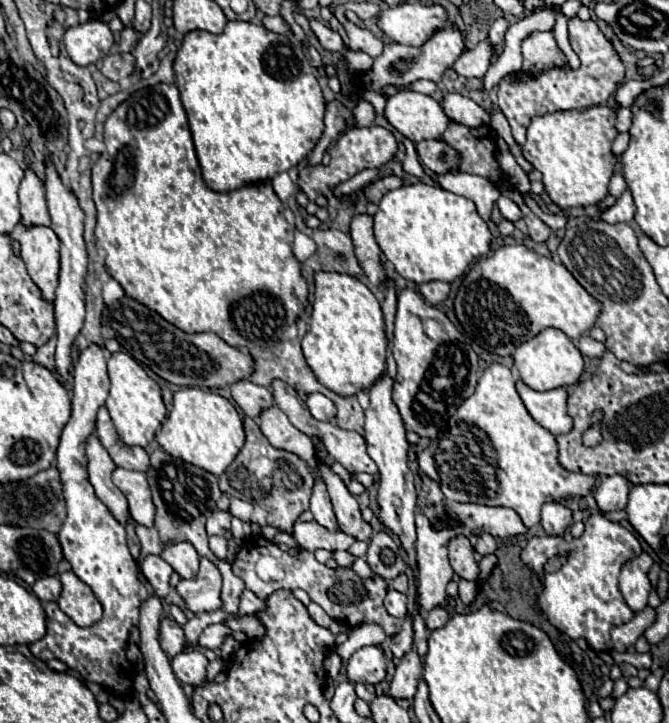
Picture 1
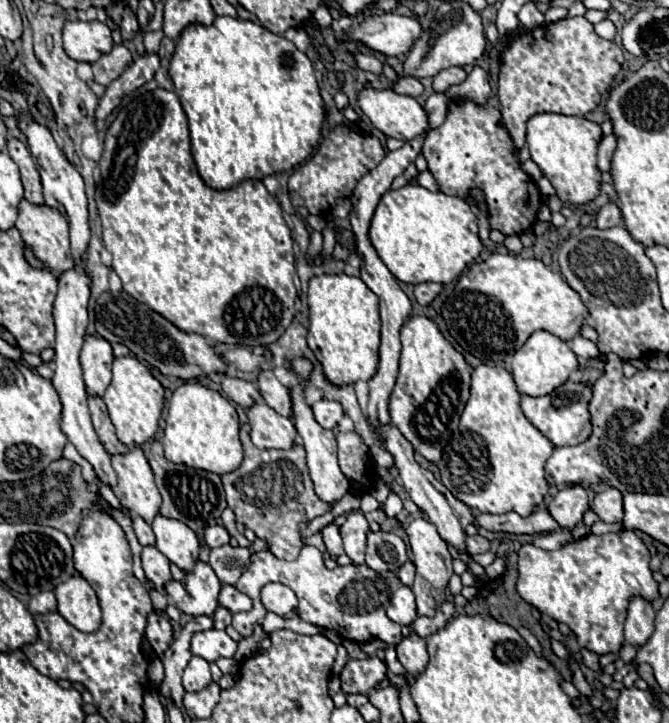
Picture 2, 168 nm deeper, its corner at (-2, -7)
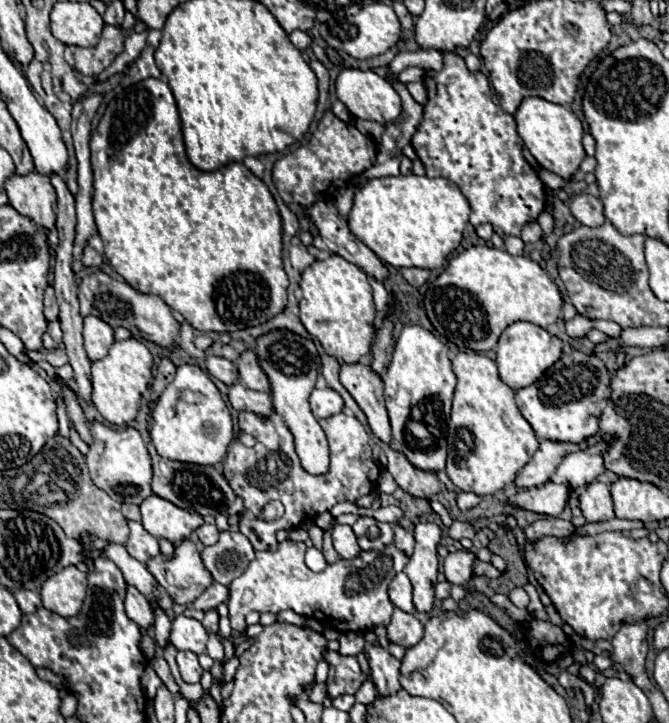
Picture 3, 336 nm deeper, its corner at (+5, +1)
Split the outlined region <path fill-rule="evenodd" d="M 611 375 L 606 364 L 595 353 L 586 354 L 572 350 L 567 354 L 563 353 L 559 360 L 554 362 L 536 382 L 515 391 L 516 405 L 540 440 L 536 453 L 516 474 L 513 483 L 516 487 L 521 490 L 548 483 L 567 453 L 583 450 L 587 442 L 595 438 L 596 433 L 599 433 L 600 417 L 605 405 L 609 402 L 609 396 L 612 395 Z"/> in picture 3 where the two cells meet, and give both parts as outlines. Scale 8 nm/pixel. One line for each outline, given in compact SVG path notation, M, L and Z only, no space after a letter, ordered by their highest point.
M563 353L536 382L515 391L515 402L536 437L561 443L585 443L599 433L599 421L612 395L611 373L595 353Z
M541 439L536 453L516 474L514 485L521 489L542 486L550 481L564 456L586 448L585 443L561 443Z

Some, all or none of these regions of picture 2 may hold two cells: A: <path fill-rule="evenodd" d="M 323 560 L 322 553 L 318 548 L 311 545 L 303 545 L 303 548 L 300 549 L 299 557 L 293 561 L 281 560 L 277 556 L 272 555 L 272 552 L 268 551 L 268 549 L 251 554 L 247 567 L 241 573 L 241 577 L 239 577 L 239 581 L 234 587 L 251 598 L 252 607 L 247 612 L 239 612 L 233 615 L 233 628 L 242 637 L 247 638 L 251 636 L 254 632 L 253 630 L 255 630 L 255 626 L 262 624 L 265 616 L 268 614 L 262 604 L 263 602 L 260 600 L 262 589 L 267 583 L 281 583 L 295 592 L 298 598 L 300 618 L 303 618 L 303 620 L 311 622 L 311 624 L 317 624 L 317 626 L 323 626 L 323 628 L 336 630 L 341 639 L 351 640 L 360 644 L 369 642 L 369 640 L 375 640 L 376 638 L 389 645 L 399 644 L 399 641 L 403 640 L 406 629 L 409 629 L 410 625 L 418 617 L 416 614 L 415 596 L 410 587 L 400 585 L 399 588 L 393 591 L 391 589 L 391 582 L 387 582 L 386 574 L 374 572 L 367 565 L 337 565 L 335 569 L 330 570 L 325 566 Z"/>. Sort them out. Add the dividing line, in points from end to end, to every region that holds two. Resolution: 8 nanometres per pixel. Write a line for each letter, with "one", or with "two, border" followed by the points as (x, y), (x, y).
A: two, border (393, 591), (389, 597), (385, 612), (391, 619), (406, 628)

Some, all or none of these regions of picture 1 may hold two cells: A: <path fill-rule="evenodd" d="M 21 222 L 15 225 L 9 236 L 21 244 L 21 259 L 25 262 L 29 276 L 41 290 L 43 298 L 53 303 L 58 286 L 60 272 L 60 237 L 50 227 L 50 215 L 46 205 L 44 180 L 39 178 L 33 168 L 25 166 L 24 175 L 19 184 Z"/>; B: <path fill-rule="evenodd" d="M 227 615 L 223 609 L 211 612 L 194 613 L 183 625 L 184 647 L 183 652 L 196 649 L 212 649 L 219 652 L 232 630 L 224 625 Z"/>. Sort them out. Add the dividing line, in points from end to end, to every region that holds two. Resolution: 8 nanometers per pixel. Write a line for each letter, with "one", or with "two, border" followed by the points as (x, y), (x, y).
A: two, border (21, 222), (35, 224), (49, 226)
B: two, border (222, 623), (209, 624), (198, 636), (197, 648)

